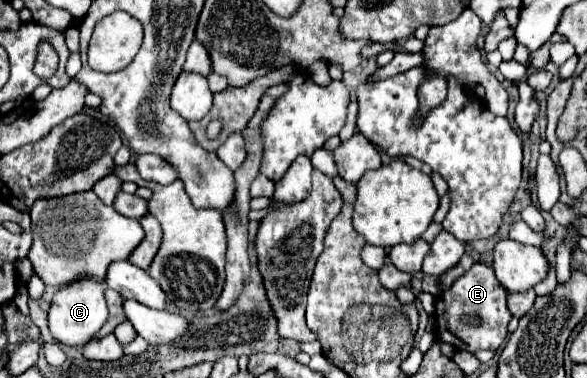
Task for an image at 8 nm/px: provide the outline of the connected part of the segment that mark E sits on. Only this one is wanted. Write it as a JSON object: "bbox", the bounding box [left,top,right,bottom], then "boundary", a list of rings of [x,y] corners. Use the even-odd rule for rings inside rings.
{"bbox":[435,263,511,351],"boundary":[[[475,263],[465,275],[461,275],[445,293],[441,293],[435,301],[435,319],[437,319],[437,337],[459,351],[479,351],[479,349],[499,349],[509,331],[507,325],[511,321],[511,311],[505,305],[507,289],[497,281],[491,265]],[[465,315],[479,315],[479,325],[465,325]]]}

